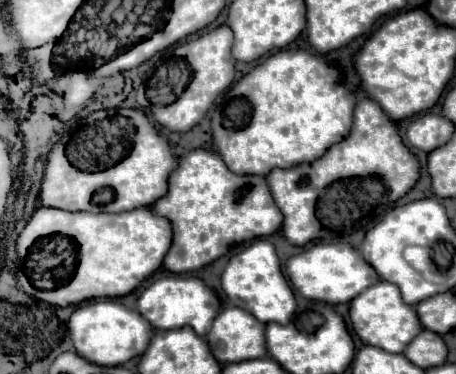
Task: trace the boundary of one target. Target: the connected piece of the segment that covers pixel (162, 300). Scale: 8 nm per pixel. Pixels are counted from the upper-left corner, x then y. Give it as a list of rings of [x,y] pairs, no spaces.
[[[168,275],[156,279],[142,291],[142,295],[136,301],[136,311],[142,311],[142,315],[146,315],[146,319],[150,319],[150,323],[154,323],[156,329],[182,329],[190,325],[194,333],[202,337],[212,327],[218,309],[220,309],[218,295],[202,279],[184,275]]]

